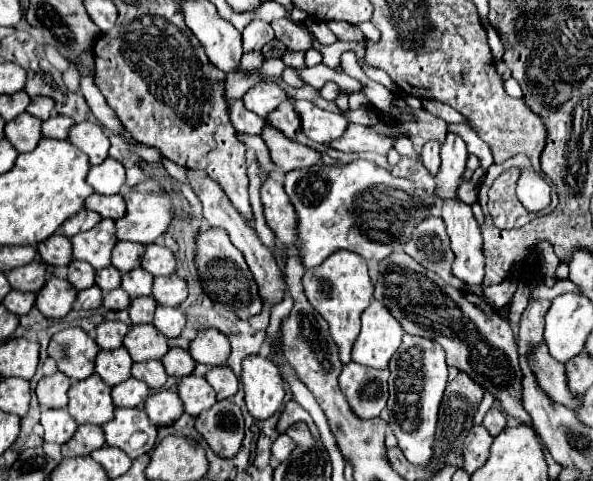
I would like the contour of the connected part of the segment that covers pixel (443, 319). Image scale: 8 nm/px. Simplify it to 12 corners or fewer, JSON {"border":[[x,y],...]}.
{"border":[[410,256],[374,298],[532,428],[510,322]]}

